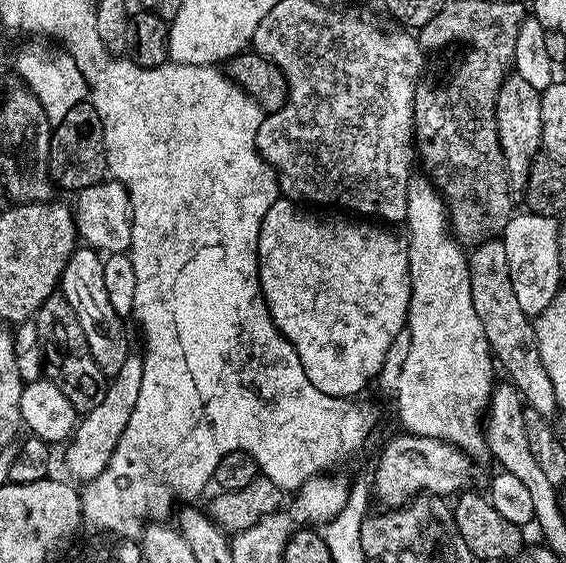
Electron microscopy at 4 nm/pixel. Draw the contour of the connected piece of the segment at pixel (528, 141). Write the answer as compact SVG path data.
M515 71L510 72L499 87L499 99L495 103L495 119L497 120L499 147L503 147L503 159L509 176L509 188L514 194L524 194L532 163L541 153L543 121L539 90L531 87L531 83L523 79L523 75Z

